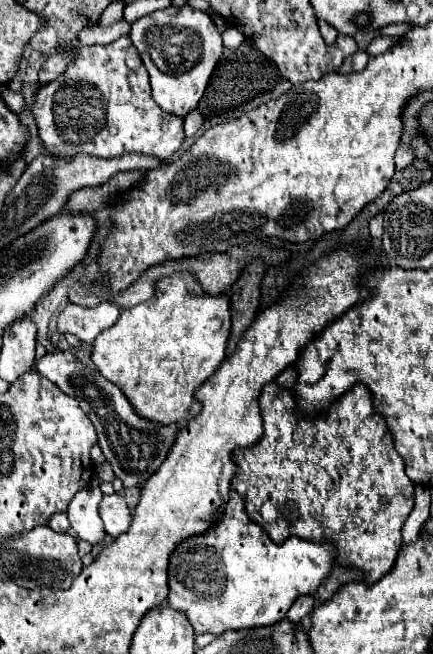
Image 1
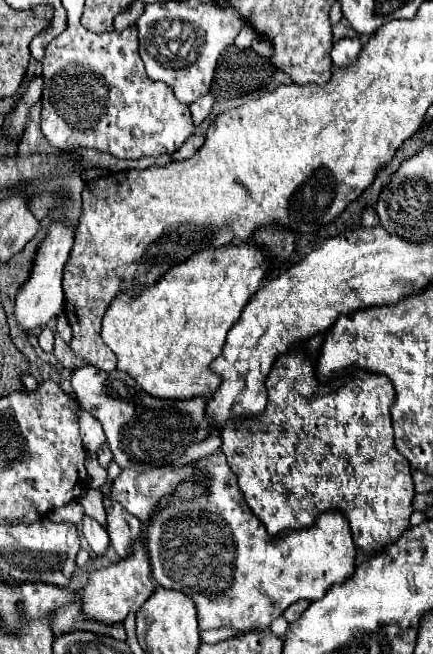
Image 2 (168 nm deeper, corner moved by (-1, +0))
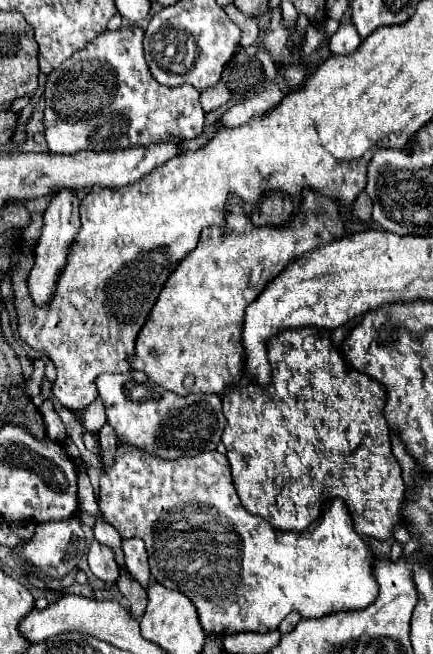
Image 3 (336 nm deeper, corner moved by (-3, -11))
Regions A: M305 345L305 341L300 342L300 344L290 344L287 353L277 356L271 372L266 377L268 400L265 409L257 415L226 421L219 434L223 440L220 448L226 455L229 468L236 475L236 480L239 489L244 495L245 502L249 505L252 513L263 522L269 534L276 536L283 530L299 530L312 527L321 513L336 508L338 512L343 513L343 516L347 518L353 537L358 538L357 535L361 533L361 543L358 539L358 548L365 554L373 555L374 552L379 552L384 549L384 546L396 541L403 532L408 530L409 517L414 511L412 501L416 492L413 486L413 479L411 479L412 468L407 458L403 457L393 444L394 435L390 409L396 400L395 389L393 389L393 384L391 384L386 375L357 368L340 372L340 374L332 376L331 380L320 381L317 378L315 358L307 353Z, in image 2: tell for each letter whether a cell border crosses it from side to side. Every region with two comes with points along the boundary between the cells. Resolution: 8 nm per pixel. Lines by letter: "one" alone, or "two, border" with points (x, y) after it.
A: one

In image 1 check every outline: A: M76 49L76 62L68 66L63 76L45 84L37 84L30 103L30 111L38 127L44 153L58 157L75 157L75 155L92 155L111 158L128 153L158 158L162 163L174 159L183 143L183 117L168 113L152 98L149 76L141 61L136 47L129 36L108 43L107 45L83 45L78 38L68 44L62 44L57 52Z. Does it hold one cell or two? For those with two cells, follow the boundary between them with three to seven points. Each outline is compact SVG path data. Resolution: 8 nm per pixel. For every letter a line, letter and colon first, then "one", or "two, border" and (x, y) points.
A: one

